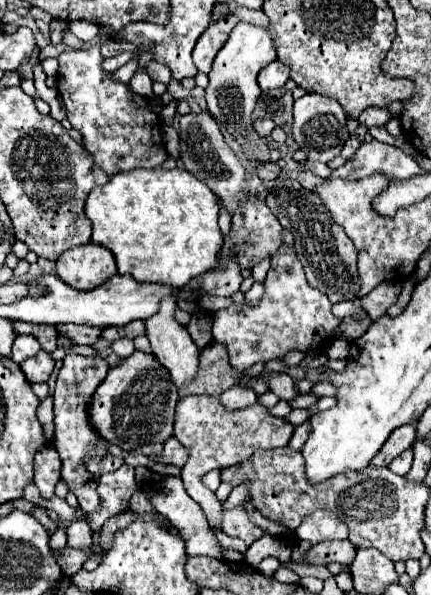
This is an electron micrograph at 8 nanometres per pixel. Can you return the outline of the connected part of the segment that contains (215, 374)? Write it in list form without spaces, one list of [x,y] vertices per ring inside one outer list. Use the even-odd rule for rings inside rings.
[[[209,343],[201,353],[197,379],[191,379],[179,387],[179,399],[197,393],[221,395],[235,383],[247,385],[247,377],[243,375],[241,381],[237,381],[237,371],[233,371],[227,363],[227,351],[219,343]]]

